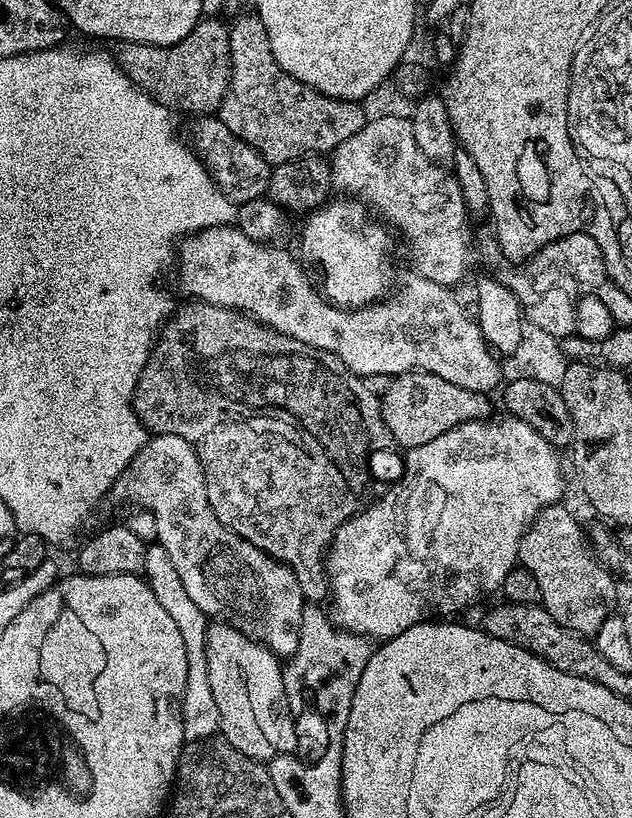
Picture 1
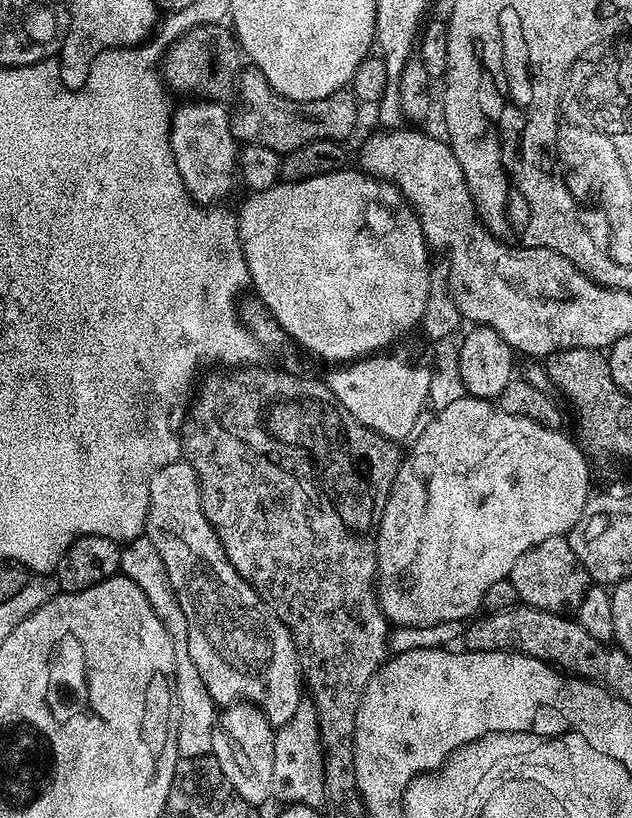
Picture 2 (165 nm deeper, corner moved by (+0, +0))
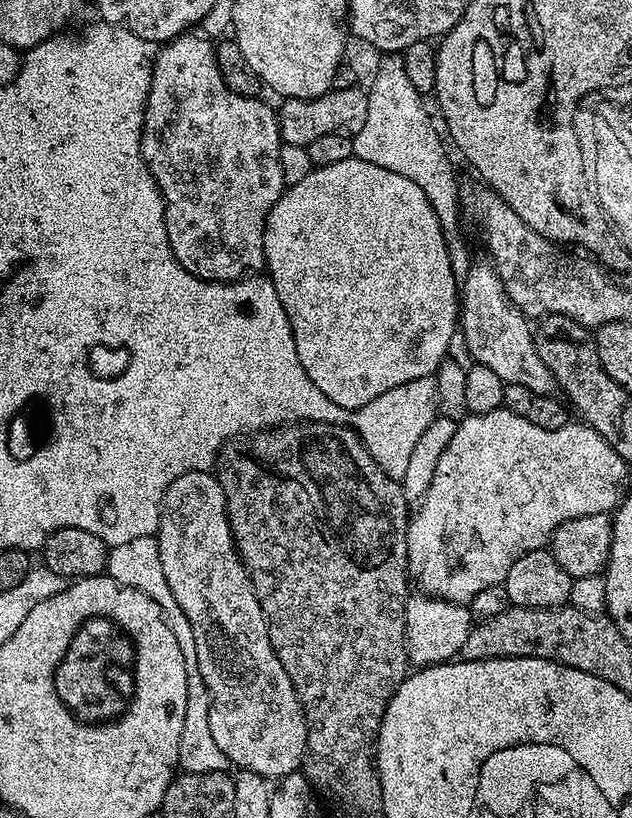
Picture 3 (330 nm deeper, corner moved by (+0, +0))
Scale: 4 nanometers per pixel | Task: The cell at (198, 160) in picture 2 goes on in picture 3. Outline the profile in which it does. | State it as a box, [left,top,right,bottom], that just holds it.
[140,34,286,282]

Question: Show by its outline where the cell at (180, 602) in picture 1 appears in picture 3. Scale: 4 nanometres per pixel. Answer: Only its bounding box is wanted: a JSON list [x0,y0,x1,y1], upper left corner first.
[106,536,230,774]

